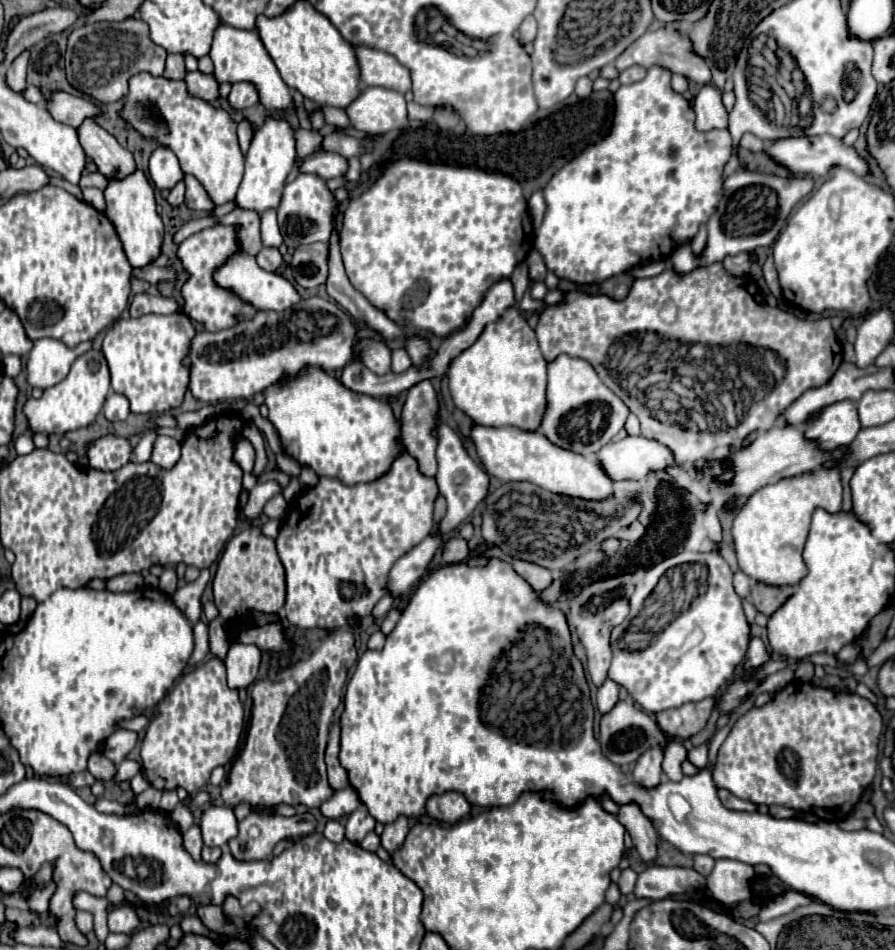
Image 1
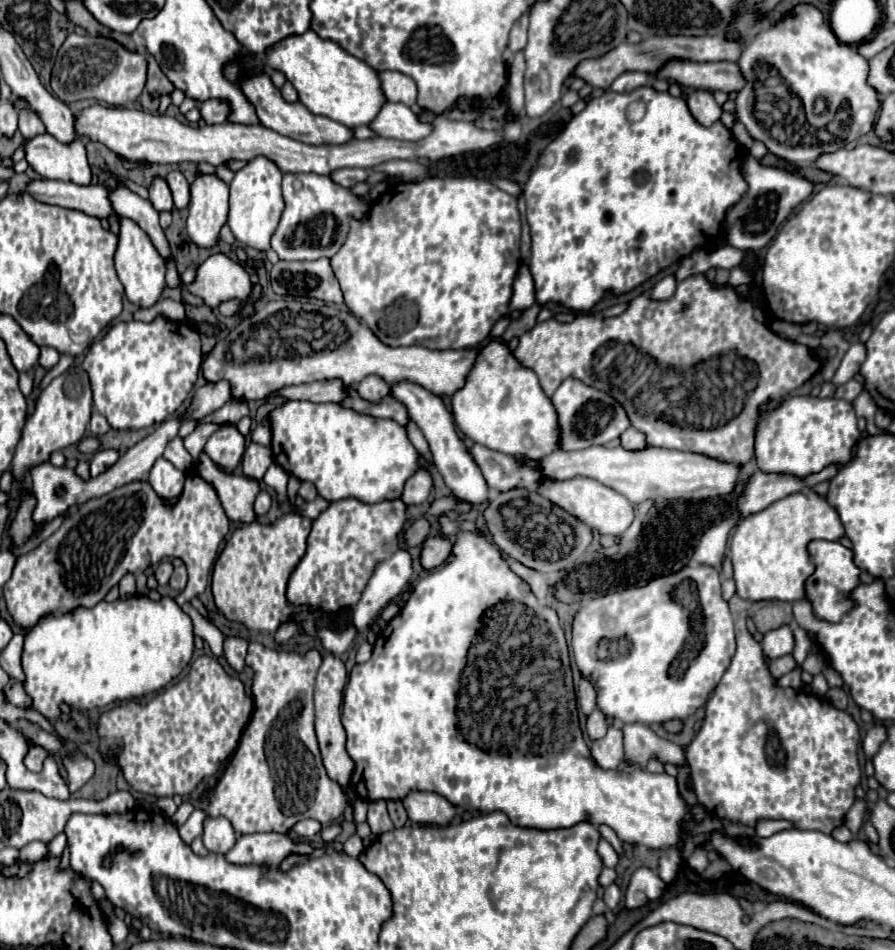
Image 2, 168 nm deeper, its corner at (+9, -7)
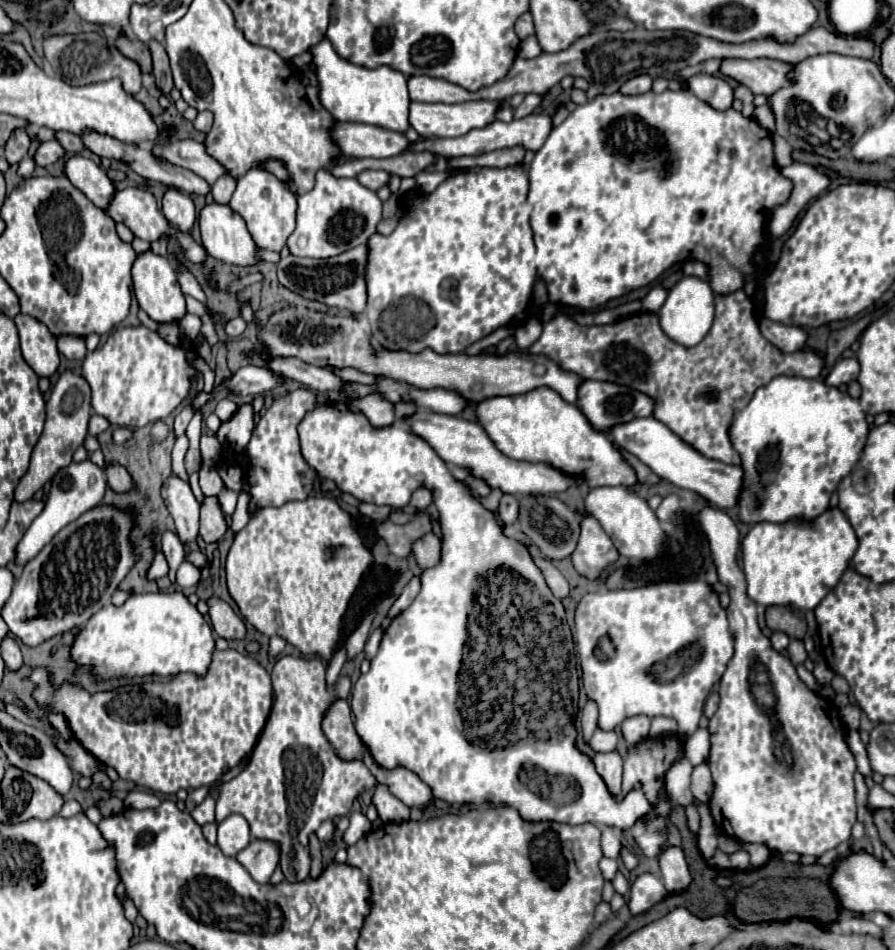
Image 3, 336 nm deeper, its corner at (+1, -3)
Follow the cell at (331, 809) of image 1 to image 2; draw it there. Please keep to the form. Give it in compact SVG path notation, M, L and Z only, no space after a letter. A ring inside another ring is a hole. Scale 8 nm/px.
M304 819L291 828L299 837L313 837L321 830L321 824L314 819Z

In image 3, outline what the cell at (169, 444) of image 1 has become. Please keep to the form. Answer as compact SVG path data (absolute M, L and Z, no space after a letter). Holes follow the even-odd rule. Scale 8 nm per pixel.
M171 476L165 484L163 484L163 500L169 508L169 512L173 514L175 520L175 530L179 540L185 546L185 554L187 560L197 566L199 570L207 568L211 562L209 558L201 552L197 538L199 538L199 502L195 500L191 486L187 482L183 482L177 476Z

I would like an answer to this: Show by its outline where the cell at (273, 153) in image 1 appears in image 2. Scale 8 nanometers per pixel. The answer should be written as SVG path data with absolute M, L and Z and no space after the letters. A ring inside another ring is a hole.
M255 156L249 160L241 170L237 170L231 188L229 198L229 218L227 224L233 232L233 236L251 248L267 250L269 238L273 234L273 228L277 228L277 220L283 212L283 198L281 198L281 178L283 172L277 168L277 164L265 156Z

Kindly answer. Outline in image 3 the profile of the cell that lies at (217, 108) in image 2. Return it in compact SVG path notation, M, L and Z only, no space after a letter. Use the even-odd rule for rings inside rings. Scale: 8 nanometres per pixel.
M199 112L197 118L193 120L193 126L201 132L209 132L211 124L213 124L213 114L211 112Z

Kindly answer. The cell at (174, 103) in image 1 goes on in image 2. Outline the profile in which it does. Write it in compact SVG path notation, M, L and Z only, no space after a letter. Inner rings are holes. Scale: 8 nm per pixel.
M197 174L191 184L191 204L187 232L201 248L217 242L221 226L227 222L229 186L217 174Z

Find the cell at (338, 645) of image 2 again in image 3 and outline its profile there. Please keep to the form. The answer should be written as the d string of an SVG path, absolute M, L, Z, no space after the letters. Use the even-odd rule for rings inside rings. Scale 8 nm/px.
M339 648L339 652L335 654L335 658L331 658L329 668L327 668L327 676L325 676L325 680L327 680L327 688L331 688L331 686L337 682L343 664L345 664L345 648Z

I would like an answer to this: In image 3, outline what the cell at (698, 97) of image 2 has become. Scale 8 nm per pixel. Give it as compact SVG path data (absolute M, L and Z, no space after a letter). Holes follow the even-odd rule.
M695 74L685 80L687 90L717 110L725 110L733 102L733 86L711 74Z

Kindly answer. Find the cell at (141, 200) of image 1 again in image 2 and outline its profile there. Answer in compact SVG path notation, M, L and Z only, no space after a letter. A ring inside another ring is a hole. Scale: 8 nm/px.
M119 216L119 242L117 242L113 262L115 262L117 276L125 288L125 296L129 298L129 302L141 308L147 308L159 300L159 294L165 286L165 260L161 258L161 254L149 240L147 232L137 222L125 216Z

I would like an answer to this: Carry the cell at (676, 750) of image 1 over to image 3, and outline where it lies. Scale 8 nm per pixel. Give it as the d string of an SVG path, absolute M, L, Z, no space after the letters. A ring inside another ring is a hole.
M655 716L651 718L651 730L649 730L649 736L655 738L655 736L661 736L661 734L675 734L677 730L677 722L669 716Z

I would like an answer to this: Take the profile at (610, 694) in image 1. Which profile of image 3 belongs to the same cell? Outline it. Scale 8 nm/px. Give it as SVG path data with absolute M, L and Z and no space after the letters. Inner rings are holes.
M597 728L589 746L593 752L613 752L617 746L617 734L615 732L601 732L601 728Z

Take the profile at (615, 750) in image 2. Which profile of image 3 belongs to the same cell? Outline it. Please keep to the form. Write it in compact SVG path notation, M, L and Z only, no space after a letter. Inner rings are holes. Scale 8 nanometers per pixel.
M617 752L609 754L595 754L593 764L597 768L597 774L603 778L607 790L611 796L619 796L621 792L621 776L623 776L623 758Z

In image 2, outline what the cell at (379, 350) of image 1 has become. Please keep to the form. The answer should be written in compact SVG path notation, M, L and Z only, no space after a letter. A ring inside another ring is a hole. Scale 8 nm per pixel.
M367 376L365 380L361 380L361 384L357 384L357 392L363 400L379 402L389 394L389 384L385 384L385 380L381 380L379 376Z

